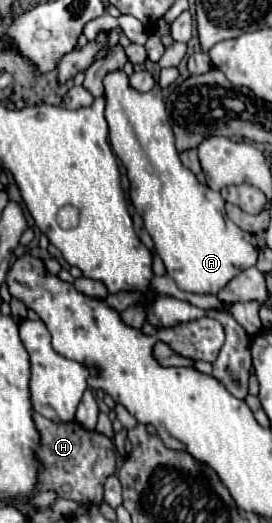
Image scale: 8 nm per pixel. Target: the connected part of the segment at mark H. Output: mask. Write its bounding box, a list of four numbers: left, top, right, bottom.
[35,414,117,504]

